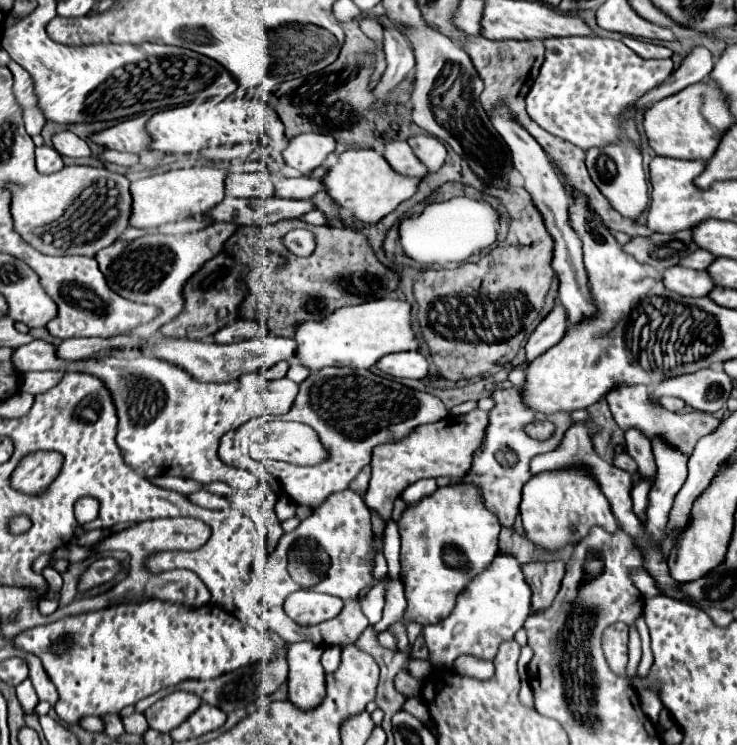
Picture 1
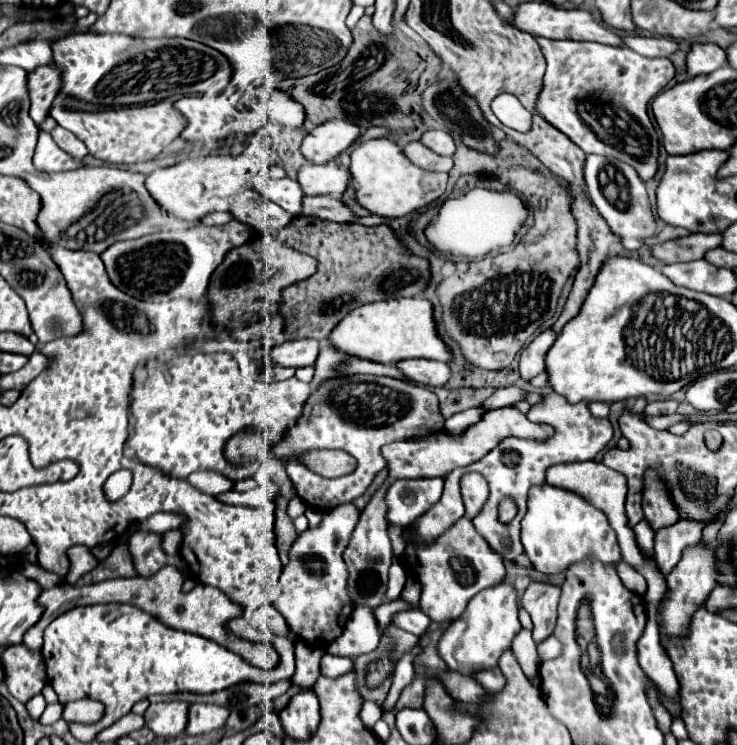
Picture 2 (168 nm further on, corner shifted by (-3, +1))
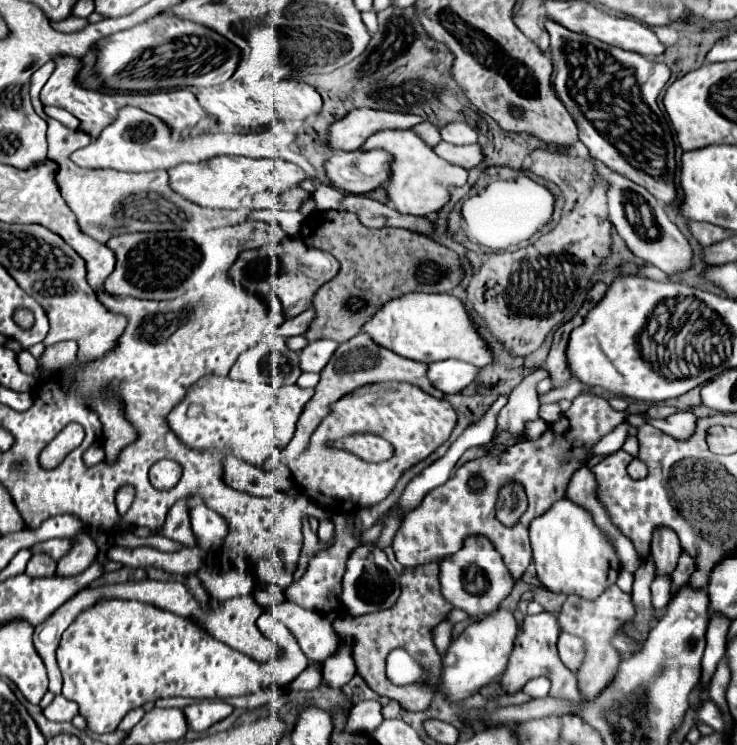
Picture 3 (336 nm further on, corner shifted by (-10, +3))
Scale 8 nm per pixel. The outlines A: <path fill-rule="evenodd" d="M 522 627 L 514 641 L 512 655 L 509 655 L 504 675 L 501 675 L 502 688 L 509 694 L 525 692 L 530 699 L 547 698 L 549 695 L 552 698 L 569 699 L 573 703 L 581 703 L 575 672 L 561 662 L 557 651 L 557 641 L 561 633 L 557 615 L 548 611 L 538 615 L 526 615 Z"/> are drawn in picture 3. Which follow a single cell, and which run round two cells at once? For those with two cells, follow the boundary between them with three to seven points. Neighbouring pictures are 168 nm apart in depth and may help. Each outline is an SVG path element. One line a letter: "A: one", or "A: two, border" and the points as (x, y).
A: two, border (521, 690), (530, 679), (544, 675), (550, 683), (549, 694)

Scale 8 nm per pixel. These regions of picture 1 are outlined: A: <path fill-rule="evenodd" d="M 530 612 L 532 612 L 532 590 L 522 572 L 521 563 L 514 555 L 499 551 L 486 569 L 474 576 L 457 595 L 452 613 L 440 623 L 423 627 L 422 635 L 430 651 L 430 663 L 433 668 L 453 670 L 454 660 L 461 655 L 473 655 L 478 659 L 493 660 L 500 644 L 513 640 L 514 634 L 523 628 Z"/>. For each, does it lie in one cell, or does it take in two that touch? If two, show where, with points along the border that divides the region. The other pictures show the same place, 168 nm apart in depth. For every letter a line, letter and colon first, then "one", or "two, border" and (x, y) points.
A: one

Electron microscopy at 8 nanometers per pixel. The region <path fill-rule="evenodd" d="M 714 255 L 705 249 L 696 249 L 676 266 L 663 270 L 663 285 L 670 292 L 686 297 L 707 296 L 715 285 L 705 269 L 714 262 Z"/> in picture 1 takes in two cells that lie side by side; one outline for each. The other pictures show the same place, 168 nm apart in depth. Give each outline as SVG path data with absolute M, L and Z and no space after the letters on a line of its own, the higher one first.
M698 248L696 251L693 251L693 253L686 255L677 265L687 269L705 270L714 260L715 258L712 253L706 252L705 249Z
M676 264L663 270L662 274L665 289L686 297L707 296L715 287L705 270L687 269Z

